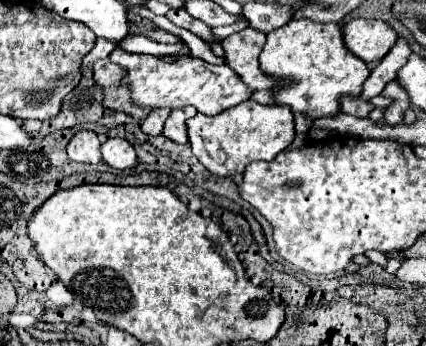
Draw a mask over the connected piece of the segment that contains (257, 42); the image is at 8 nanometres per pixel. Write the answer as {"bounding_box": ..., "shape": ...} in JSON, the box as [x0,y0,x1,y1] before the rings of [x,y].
{"bounding_box":[220,28,274,90],"shape":[[[246,28],[222,38],[220,42],[226,54],[226,64],[242,78],[250,90],[270,90],[270,86],[274,86],[274,82],[270,82],[270,78],[266,78],[258,66],[264,40],[264,34],[258,34],[254,28]]]}

